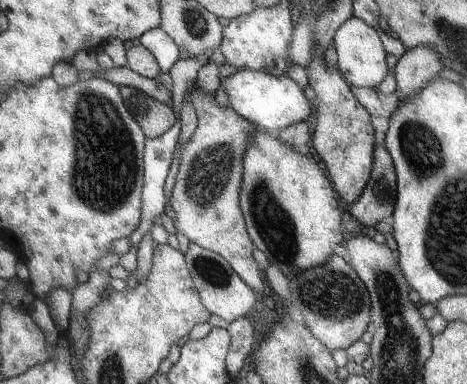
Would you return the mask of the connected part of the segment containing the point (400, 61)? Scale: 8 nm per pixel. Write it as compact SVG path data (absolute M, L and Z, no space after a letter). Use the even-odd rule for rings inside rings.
M414 46L393 60L393 74L396 78L396 91L392 96L397 102L414 98L426 84L430 84L444 64L430 46Z

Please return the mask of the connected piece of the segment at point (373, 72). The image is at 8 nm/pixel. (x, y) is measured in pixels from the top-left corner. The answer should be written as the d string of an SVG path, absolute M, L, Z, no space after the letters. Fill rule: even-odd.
M354 14L340 26L335 34L334 42L338 56L336 66L349 85L374 88L378 82L382 82L382 78L388 72L389 64L386 64L386 52L376 30L372 30L368 24L364 24L364 20Z

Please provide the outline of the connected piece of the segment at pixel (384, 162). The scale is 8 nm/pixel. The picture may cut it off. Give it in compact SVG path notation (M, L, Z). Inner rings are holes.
M376 146L371 178L362 196L356 202L346 204L346 208L358 222L375 228L379 222L391 220L397 193L396 169L391 154L384 146Z

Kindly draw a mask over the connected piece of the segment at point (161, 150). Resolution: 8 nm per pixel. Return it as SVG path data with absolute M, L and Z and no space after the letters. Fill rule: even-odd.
M180 120L162 136L148 138L145 142L143 165L144 186L142 186L142 222L138 224L136 232L129 236L130 246L137 246L144 234L150 231L155 222L160 220L160 215L165 213L170 200L166 197L164 184L172 154L180 134Z

